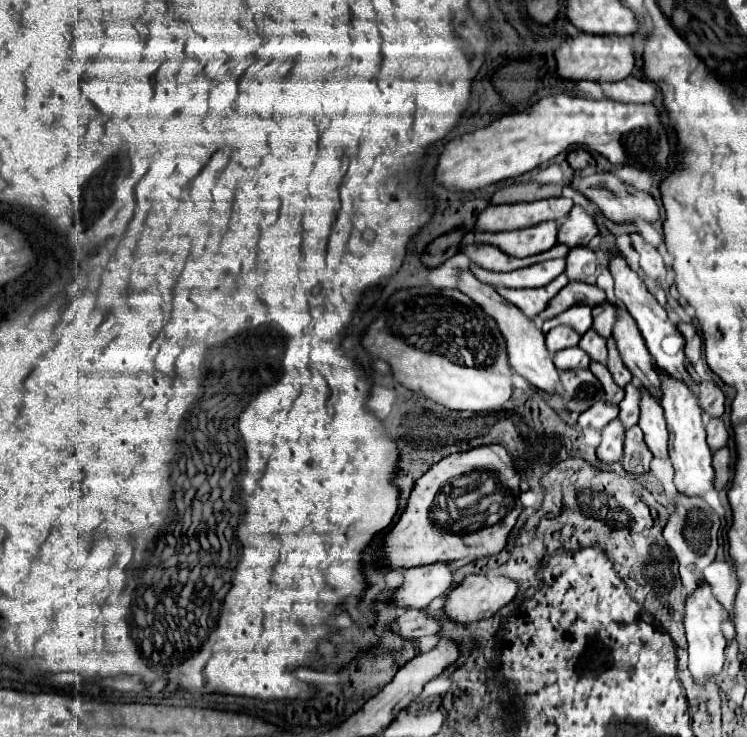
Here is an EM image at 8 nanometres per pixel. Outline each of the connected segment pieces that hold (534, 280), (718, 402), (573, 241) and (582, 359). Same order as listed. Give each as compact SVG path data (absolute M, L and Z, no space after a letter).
M552 259L544 263L536 263L512 273L494 273L488 269L482 269L476 263L470 263L470 271L476 279L482 283L494 285L494 287L510 287L510 289L522 289L522 287L544 287L552 279L556 279L560 273L564 273L564 259Z
M688 363L686 369L692 373L694 381L696 381L696 389L700 391L700 407L710 415L710 417L720 417L724 413L724 403L726 403L726 397L724 397L724 391L714 383L714 381L704 381L700 379L698 373L694 373L696 369Z
M574 205L570 217L560 225L558 243L564 243L568 247L578 247L586 245L586 241L590 241L596 235L598 227L594 223L594 217L582 205Z
M570 347L570 349L562 349L554 355L554 363L560 371L566 369L578 369L578 367L588 367L590 359L586 351L580 351L580 347Z

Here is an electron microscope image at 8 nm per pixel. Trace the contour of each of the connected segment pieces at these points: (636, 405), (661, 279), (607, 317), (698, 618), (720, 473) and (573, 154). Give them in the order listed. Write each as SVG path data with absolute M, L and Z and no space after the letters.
M628 383L626 387L626 397L620 401L620 415L618 419L626 429L638 423L640 419L640 387L636 383Z
M632 233L630 237L632 237L634 249L640 255L640 267L644 269L644 273L648 277L656 279L664 287L666 285L666 273L668 273L668 269L666 269L666 265L662 261L658 249L654 245L650 245L648 241L644 241L644 237L640 233Z
M604 299L604 303L598 303L594 309L592 309L592 317L594 317L594 323L592 323L592 329L600 331L600 335L604 339L608 339L612 335L612 323L616 323L616 301L612 299Z
M704 583L704 587L700 587L692 597L686 599L686 617L684 617L684 627L686 627L686 639L688 639L688 669L694 677L694 681L704 687L708 681L714 681L726 663L726 639L722 635L722 623L728 619L726 609L714 599L710 587Z
M728 445L714 453L714 469L716 469L716 489L722 491L730 481L730 449L728 449Z
M578 149L578 151L570 151L568 153L568 163L570 163L572 169L584 171L584 169L588 169L588 167L594 165L594 159L592 159L592 155L588 151Z

